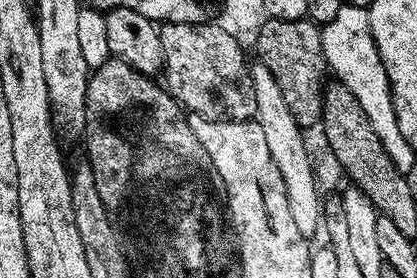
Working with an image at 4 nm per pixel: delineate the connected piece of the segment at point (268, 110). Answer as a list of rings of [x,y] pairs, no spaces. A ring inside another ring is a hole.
[[[256,63],[251,66],[250,74],[253,81],[253,98],[256,100],[254,117],[262,127],[262,135],[266,135],[266,147],[270,147],[270,155],[284,180],[290,216],[298,226],[298,231],[312,235],[312,232],[316,228],[319,230],[322,225],[322,194],[316,190],[316,173],[312,170],[312,161],[308,158],[307,147],[304,146],[305,134],[294,115],[290,115],[290,107],[286,107],[286,99],[282,99],[282,91],[278,91],[278,83],[274,75],[270,75],[268,68]]]

